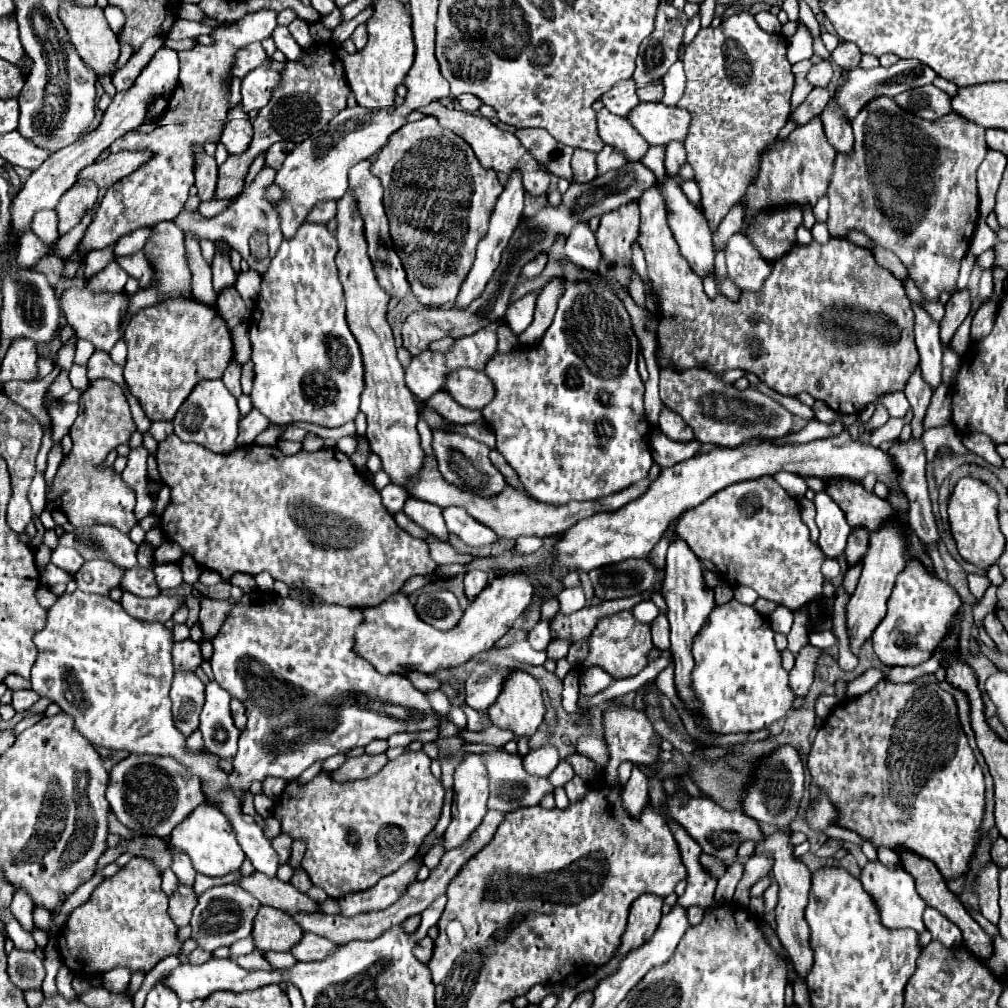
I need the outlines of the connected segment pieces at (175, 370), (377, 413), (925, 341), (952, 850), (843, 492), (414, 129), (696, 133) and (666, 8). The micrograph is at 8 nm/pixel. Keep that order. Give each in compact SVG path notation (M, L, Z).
M166 299L160 305L140 309L128 323L124 341L128 345L128 357L124 365L124 379L130 391L140 399L142 409L150 421L170 421L174 419L178 407L186 401L190 391L202 379L220 379L224 369L230 365L232 337L226 321L210 305L198 303L194 299Z
M348 191L338 201L338 229L336 239L340 251L336 255L336 265L340 273L340 283L344 287L346 297L346 323L362 349L362 363L366 367L364 373L364 391L360 411L366 415L366 439L370 443L372 453L376 453L382 461L382 469L388 473L390 483L406 489L406 477L414 477L424 461L424 451L420 447L420 435L416 429L418 423L418 407L414 403L414 395L404 383L404 369L396 359L396 347L392 329L386 321L388 311L388 293L378 285L374 277L374 269L366 255L366 239L362 217L358 217L356 201L352 191Z
M912 303L916 315L916 345L920 353L920 371L932 391L942 383L942 343L938 337L938 323L918 305Z
M882 679L868 693L864 693L860 697L854 697L854 699L848 699L846 703L844 701L838 703L832 709L832 713L826 717L824 725L818 729L818 735L812 743L812 749L810 749L810 755L808 755L808 761L806 761L806 771L810 775L810 783L808 783L810 799L818 801L818 797L824 793L830 799L830 803L838 809L836 825L858 833L862 839L870 841L876 849L880 849L880 847L888 847L892 851L906 849L910 853L916 853L922 859L932 861L946 881L962 877L962 875L968 873L970 859L976 851L976 843L978 843L978 837L982 833L982 821L984 821L984 809L986 809L984 775L982 775L982 769L980 769L980 765L978 765L978 761L976 761L976 757L974 757L974 753L968 745L968 739L966 739L964 731L960 729L952 695L942 691L936 683L934 685L918 685L918 683L896 685L896 683L890 683L890 681Z
M834 479L834 485L828 485L826 493L844 511L846 521L852 529L862 527L868 533L874 533L882 521L890 521L890 517L894 517L894 507L888 501L878 499L858 483Z
M436 117L406 123L398 129L398 133L392 133L388 145L378 153L370 171L382 181L384 187L384 207L396 251L408 251L408 255L412 255L412 261L404 265L412 293L420 303L432 307L454 303L458 289L474 263L476 245L488 231L488 221L496 199L502 193L496 173L486 171L476 159L472 147L452 131L440 127Z
M746 11L726 17L716 29L700 29L682 63L686 89L678 107L692 115L684 147L702 193L704 217L714 229L744 197L758 173L762 151L786 125L794 75L786 59L786 39L762 31Z
M662 1L658 7L656 27L646 41L642 41L636 71L632 75L636 87L646 87L654 81L662 81L670 65L678 59L678 49L682 43L682 33L688 23L684 11L674 9L674 5Z

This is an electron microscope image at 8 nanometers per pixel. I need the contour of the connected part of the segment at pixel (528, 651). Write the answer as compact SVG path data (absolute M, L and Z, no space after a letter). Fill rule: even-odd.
M514 641L510 645L498 645L496 649L492 649L490 653L486 653L484 657L478 659L478 665L472 669L472 673L466 679L466 703L482 713L488 713L490 705L494 705L494 701L498 699L498 695L502 693L502 685L506 683L506 679L514 673L514 671L528 671L522 665L542 665L546 661L546 653L544 651L534 651L530 647L530 643L524 641Z

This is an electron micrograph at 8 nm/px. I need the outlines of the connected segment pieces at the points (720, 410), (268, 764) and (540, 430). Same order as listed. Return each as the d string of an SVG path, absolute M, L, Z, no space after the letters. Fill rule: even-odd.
M662 369L660 399L694 429L700 443L734 447L742 445L746 439L780 439L792 431L794 415L778 401L760 393L758 389L738 391L728 387L720 377L714 377L714 373L706 373L704 369L686 369L682 373Z
M250 593L250 595L244 595L228 613L224 625L220 627L218 635L212 639L212 645L214 645L214 655L210 659L210 665L212 665L212 673L214 673L214 679L218 685L222 685L222 689L226 689L232 697L240 699L246 707L246 717L248 717L248 723L244 727L244 731L240 733L240 739L238 739L238 753L232 761L234 769L230 771L230 777L228 777L228 785L230 789L234 789L234 795L238 797L240 803L244 803L244 797L246 793L250 791L250 785L252 781L262 781L266 777L282 777L286 781L294 781L302 771L306 771L312 763L316 761L324 761L332 755L338 755L338 753L346 753L354 747L366 747L372 739L388 739L390 735L394 733L416 733L418 729L434 729L438 727L440 719L438 719L438 713L432 709L428 697L414 689L410 685L410 681L402 675L380 675L370 663L366 663L364 659L360 659L354 651L352 651L352 645L354 645L354 631L356 627L362 623L362 611L360 609L348 609L348 607L340 607L340 605L320 605L320 607L312 607L312 605L304 605L296 599L282 599L282 597L274 597L274 595L258 595L258 593ZM286 725L308 725L308 735L310 739L308 741L302 741L298 745L288 745L284 749L276 749L276 747L270 747L270 739L276 739L276 735L280 733L282 727Z
M564 279L564 293L558 299L556 317L554 317L552 325L548 327L548 331L544 333L544 337L534 347L528 347L528 349L522 347L512 353L506 353L506 355L496 353L494 359L488 361L484 373L490 377L490 381L494 381L496 393L494 393L494 401L490 401L490 405L486 405L482 409L482 415L496 433L496 449L504 455L504 459L516 471L520 483L528 489L528 493L532 493L534 499L538 499L542 503L552 503L552 505L564 505L570 501L602 499L602 497L608 497L612 493L618 493L618 491L630 487L632 483L636 483L648 475L648 469L652 467L652 453L648 447L650 423L646 421L646 415L644 415L644 383L638 375L636 361L638 361L638 339L632 331L630 315L624 309L622 301L602 281L596 281L596 279L580 279L580 281ZM590 345L600 347L600 351L594 357L586 353L586 347L590 347Z

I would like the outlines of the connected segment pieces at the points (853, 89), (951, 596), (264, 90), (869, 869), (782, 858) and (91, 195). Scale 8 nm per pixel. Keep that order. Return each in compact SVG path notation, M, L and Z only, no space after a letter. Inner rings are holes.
M900 59L900 61L898 61L896 65L892 65L892 67L874 67L874 69L856 67L856 69L850 69L850 71L846 73L844 83L838 87L838 91L836 91L832 97L834 97L836 105L838 105L838 109L842 109L842 115L846 117L846 121L852 123L852 119L862 111L862 107L864 107L866 103L874 101L876 97L882 97L882 95L894 97L894 95L898 95L898 93L902 93L902 91L908 91L908 89L912 89L912 87L928 85L928 83L932 83L934 77L936 77L936 73L934 73L930 67L926 67L926 65L922 65L920 61L916 61L916 59L906 59L906 61Z
M908 561L888 599L888 613L872 635L874 653L886 667L924 663L934 655L934 649L944 639L958 607L960 597L952 585L930 575L920 561Z
M266 59L260 67L252 69L244 79L242 79L242 101L240 107L246 115L252 111L260 111L272 97L272 91L280 85L282 73L274 71L270 67L270 59Z
M874 861L862 869L860 883L866 889L866 893L874 899L884 927L888 927L888 929L914 929L918 933L926 931L924 921L922 921L922 913L926 909L926 903L918 895L916 887L914 887L914 879L910 877L910 873L906 873L904 869L890 871L880 861Z
M774 833L764 843L760 843L756 847L756 851L770 851L772 853L772 871L776 883L780 885L778 907L776 907L778 937L780 937L780 943L790 953L790 959L794 963L794 971L798 973L798 977L804 979L808 975L812 963L814 963L814 951L810 947L810 927L808 927L806 917L804 917L804 909L808 905L808 891L810 891L810 871L808 871L808 867L804 863L794 859L792 847L788 847L788 839L790 839L790 835L786 835L786 833Z
M78 179L58 201L54 211L58 213L58 235L66 235L72 227L80 223L86 211L94 209L98 199L98 187L94 181L82 181Z

